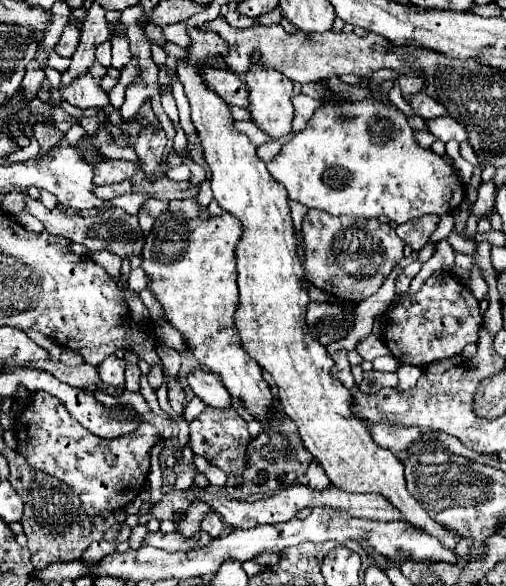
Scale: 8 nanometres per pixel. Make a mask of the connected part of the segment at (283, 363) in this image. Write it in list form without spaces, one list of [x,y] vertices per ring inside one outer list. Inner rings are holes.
[[[186,27],[186,35],[190,37],[190,55],[186,63],[176,65],[176,71],[192,107],[192,123],[204,143],[204,157],[212,171],[214,199],[220,209],[238,217],[244,227],[236,249],[240,303],[234,319],[246,353],[274,377],[282,411],[296,423],[302,445],[322,463],[334,487],[348,493],[382,495],[402,513],[402,521],[434,535],[444,547],[454,551],[458,543],[456,535],[438,525],[408,493],[400,459],[388,449],[378,447],[368,431],[368,423],[352,413],[350,391],[330,375],[334,367],[332,357],[326,355],[326,347],[314,341],[308,331],[304,321],[310,299],[308,283],[296,253],[286,189],[272,179],[266,163],[256,155],[258,147],[244,133],[236,131],[230,105],[202,77],[206,67],[216,65],[206,59],[224,57],[228,45],[214,31],[200,27]]]

